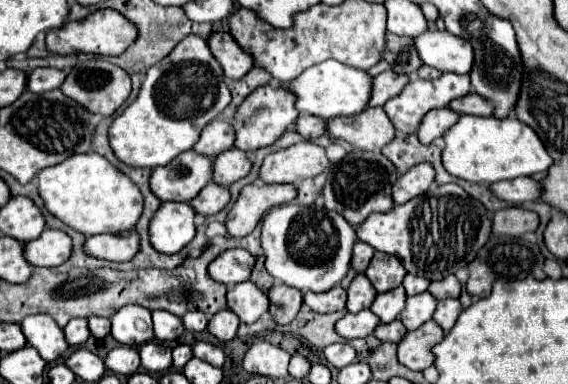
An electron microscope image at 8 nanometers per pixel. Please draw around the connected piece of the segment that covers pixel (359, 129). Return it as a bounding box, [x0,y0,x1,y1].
[325,107,395,151]

